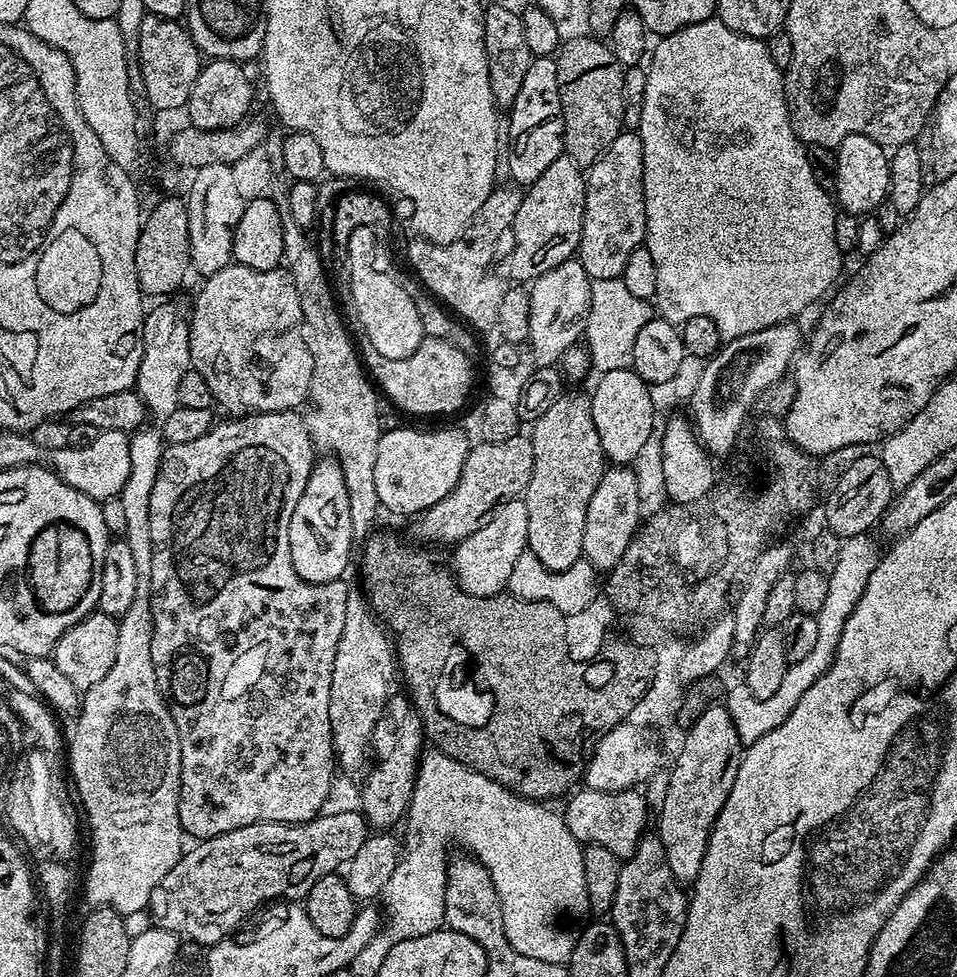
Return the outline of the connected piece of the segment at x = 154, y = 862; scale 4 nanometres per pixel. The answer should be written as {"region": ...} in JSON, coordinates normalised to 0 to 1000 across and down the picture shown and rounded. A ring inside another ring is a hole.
{"region":[[[150,436],[137,443],[136,489],[132,489],[132,497],[127,497],[123,510],[127,514],[132,529],[132,542],[127,552],[136,559],[140,571],[144,604],[140,607],[136,624],[132,624],[132,628],[124,632],[119,682],[115,682],[111,694],[107,694],[102,702],[94,702],[87,709],[82,732],[78,734],[79,746],[75,749],[75,757],[73,753],[69,762],[73,798],[77,803],[78,814],[84,814],[84,819],[88,822],[88,831],[92,834],[93,845],[96,846],[96,881],[92,884],[92,902],[88,905],[88,917],[101,930],[117,929],[127,939],[154,930],[158,912],[187,882],[190,875],[190,849],[186,837],[190,768],[186,743],[182,743],[182,735],[170,710],[167,709],[159,672],[161,555],[157,555],[157,502],[161,502],[161,489],[165,487],[165,477],[171,467],[171,461],[172,455],[164,439],[162,442],[157,436]]]}

